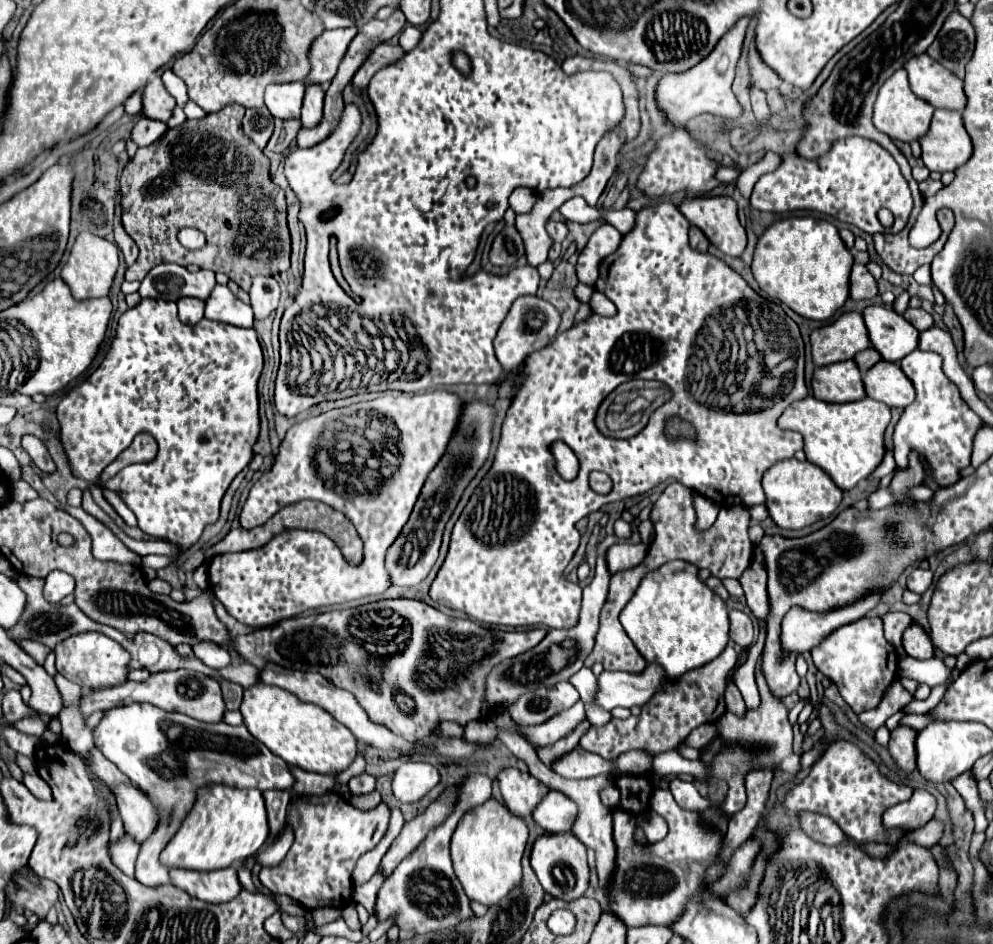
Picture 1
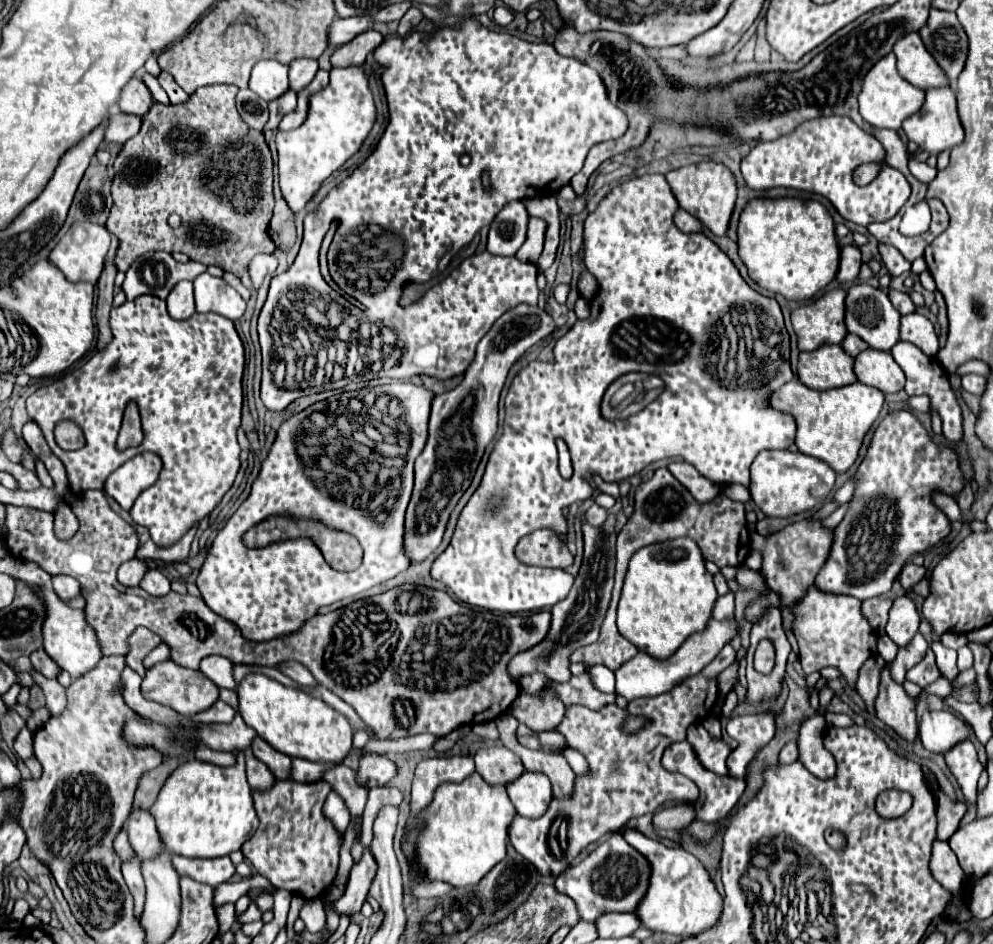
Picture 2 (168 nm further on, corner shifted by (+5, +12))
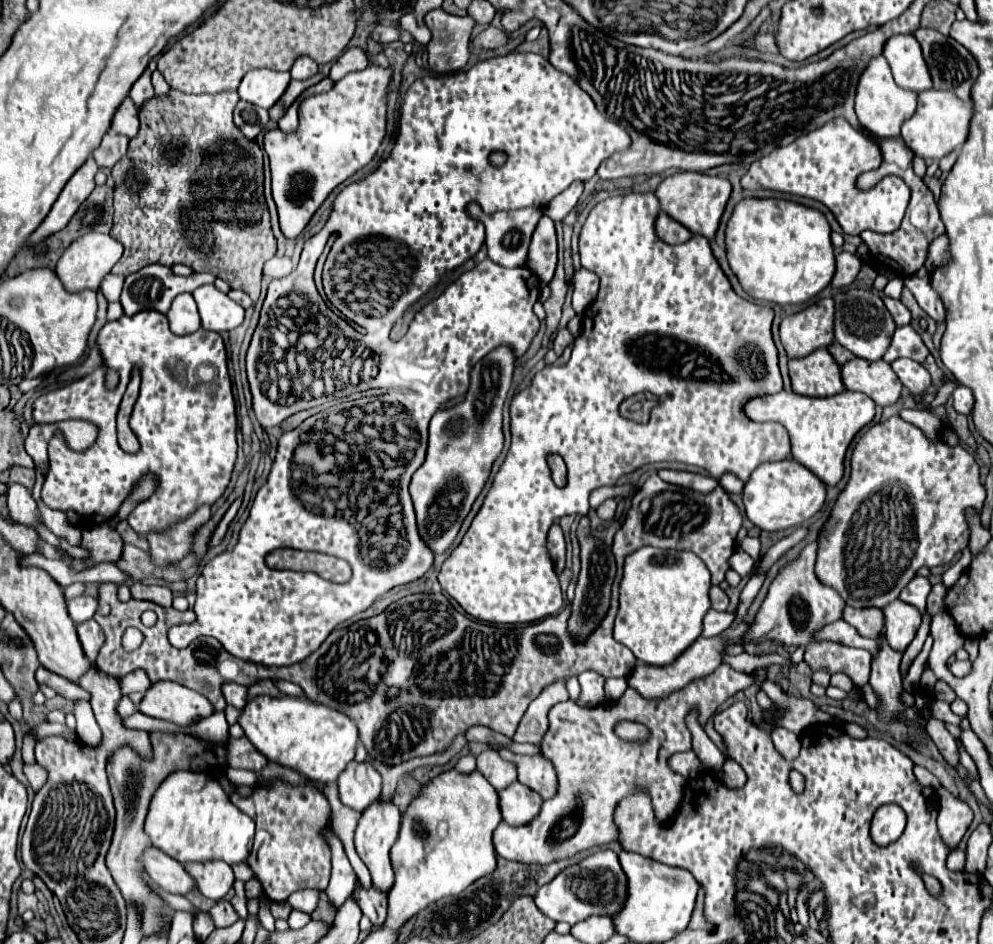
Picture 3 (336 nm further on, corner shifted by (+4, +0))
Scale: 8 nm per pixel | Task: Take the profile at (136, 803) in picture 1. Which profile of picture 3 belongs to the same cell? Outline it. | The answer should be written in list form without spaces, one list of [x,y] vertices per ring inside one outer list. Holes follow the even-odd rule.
[[[148,848],[144,858],[144,868],[148,876],[166,892],[170,894],[188,894],[190,890],[196,888],[196,882],[192,882],[192,876],[184,870],[184,866],[170,856],[162,854],[158,848]]]

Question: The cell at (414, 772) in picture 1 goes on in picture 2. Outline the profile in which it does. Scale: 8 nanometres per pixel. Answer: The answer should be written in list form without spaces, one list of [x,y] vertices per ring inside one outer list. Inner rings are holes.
[[[363,754],[361,764],[357,768],[357,780],[361,784],[367,784],[369,788],[375,788],[389,784],[389,780],[393,780],[397,772],[399,772],[397,764],[391,762],[389,758],[379,754]]]

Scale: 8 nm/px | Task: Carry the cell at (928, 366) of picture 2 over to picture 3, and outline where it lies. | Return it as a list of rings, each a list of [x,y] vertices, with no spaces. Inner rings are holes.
[[[910,358],[894,360],[892,370],[900,378],[900,382],[910,390],[910,394],[916,396],[916,400],[920,400],[924,390],[930,386],[930,374],[926,372],[926,368]]]

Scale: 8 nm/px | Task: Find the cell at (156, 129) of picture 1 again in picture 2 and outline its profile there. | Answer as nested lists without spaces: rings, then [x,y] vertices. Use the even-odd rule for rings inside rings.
[[[115,114],[109,118],[109,126],[105,130],[105,138],[109,142],[125,144],[129,138],[133,138],[139,132],[141,116],[135,114]]]

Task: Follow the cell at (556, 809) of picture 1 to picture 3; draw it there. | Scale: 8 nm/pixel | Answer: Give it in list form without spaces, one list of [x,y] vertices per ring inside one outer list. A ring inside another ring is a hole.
[[[512,782],[504,790],[500,790],[498,796],[500,796],[498,804],[500,804],[502,820],[510,826],[528,824],[540,812],[542,806],[540,794],[536,794],[532,788],[520,782]]]

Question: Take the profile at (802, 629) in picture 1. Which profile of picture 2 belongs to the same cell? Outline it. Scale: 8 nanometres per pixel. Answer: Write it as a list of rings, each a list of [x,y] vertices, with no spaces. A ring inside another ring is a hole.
[[[899,410],[895,414],[887,414],[877,426],[867,456],[863,458],[857,470],[857,490],[851,500],[851,508],[835,528],[835,542],[831,548],[831,556],[819,576],[815,578],[815,586],[825,594],[847,594],[859,600],[867,600],[871,596],[881,596],[891,590],[893,580],[901,572],[905,560],[911,554],[923,552],[929,546],[937,544],[943,536],[949,534],[951,522],[949,518],[931,502],[931,490],[943,490],[955,496],[963,488],[963,474],[959,470],[959,460],[953,448],[937,444],[931,440],[923,424],[907,410]]]

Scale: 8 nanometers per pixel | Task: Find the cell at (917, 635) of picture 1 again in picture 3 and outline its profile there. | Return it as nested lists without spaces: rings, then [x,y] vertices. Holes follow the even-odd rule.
[[[894,600],[884,606],[884,626],[888,644],[894,650],[904,652],[920,626],[920,612],[912,604]]]

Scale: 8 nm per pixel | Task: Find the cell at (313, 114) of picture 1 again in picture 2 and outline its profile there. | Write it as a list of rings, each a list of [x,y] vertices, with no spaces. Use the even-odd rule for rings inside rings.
[[[299,58],[299,60],[293,60],[289,64],[289,84],[291,84],[291,90],[299,92],[303,90],[311,78],[315,78],[317,74],[317,60],[311,60],[311,58]]]

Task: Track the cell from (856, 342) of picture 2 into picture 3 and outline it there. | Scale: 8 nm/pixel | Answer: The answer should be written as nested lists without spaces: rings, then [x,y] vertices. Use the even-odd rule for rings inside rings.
[[[832,342],[832,346],[828,346],[828,352],[834,356],[834,360],[836,360],[840,366],[846,364],[846,362],[850,362],[850,360],[854,358],[854,354],[848,352],[848,350],[844,350],[838,342]]]

